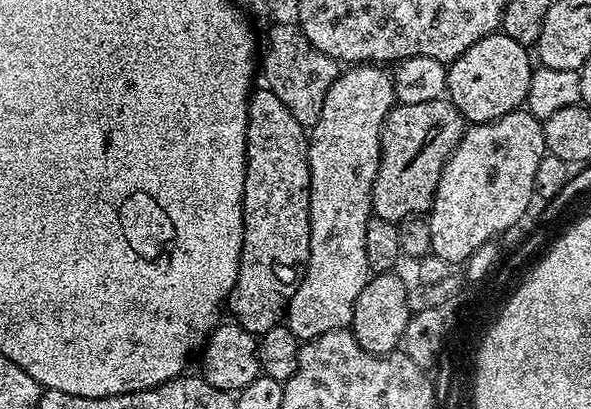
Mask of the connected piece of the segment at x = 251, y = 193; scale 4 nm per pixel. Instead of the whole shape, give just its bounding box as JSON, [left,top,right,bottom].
[228,86,310,336]

